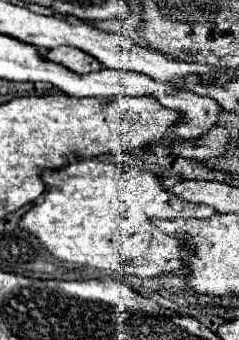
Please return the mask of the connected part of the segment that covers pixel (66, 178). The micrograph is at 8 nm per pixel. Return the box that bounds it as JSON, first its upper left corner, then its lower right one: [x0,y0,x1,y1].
[19,160,213,278]

